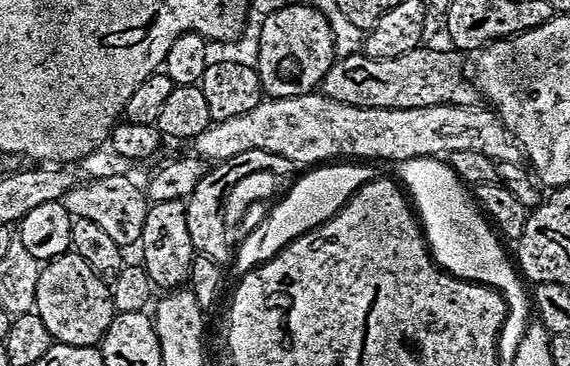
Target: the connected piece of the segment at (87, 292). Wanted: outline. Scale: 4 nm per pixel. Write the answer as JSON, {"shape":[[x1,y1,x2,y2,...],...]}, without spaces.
{"shape":[[72,250,56,256,42,267,39,282,35,286,35,310,39,318,43,318,47,330,51,330,54,341,71,346,100,345,103,334,115,315,109,284,101,280,99,274,95,274,95,270,91,270,91,266,87,266,87,262,83,262,83,258,79,258,79,254]]}

